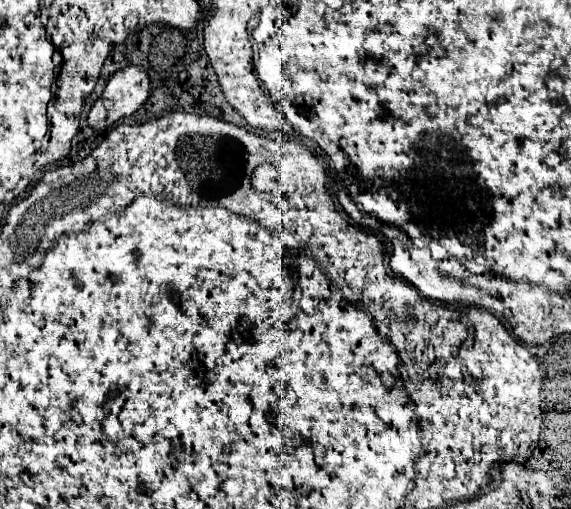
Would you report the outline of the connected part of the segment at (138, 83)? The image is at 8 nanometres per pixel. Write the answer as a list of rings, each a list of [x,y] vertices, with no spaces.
[[[138,66],[118,70],[108,80],[102,96],[92,104],[88,126],[94,130],[106,130],[120,118],[136,112],[148,98],[148,84],[148,74]]]

